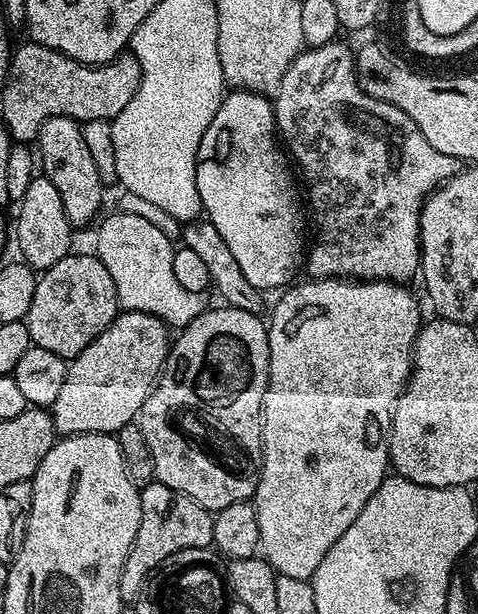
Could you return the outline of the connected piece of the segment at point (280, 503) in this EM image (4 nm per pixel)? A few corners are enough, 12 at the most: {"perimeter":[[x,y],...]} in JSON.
{"perimeter":[[311,277],[267,323],[262,558],[310,580],[389,474],[419,303]]}

